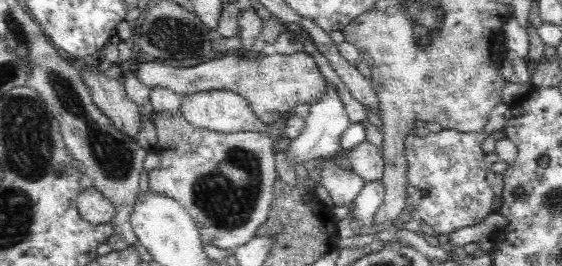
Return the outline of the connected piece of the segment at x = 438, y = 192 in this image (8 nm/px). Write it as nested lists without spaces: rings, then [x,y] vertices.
[[[500,103],[493,108],[483,132],[461,134],[442,128],[436,133],[417,136],[415,128],[411,128],[404,136],[408,199],[419,213],[419,218],[436,232],[451,234],[483,220],[493,212],[495,193],[487,183],[490,167],[483,159],[486,153],[481,149],[481,144],[489,134],[501,130],[511,114],[509,104]]]

